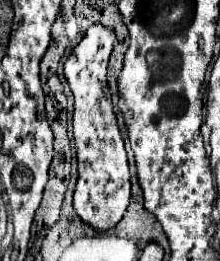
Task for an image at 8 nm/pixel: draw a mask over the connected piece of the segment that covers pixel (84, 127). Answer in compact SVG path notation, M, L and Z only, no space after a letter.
M96 23L86 31L84 39L64 63L64 75L74 95L74 141L78 151L78 183L74 191L74 209L84 223L100 231L114 227L124 217L131 197L128 157L106 79L108 59L114 41L114 29Z

